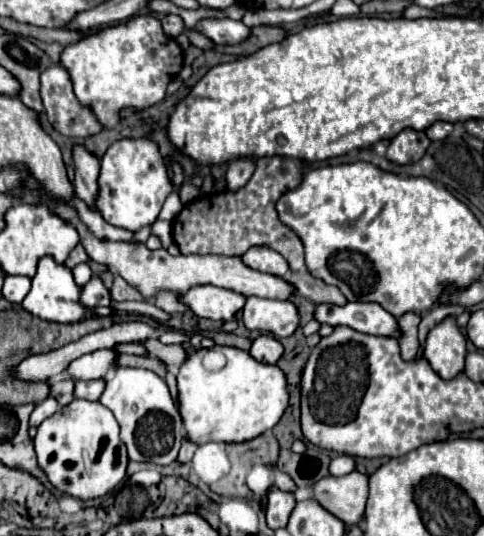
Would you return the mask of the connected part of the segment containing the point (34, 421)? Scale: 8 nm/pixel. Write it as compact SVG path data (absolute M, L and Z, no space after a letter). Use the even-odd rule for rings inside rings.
M47 397L43 403L35 405L35 411L31 413L31 421L29 421L29 425L31 425L31 427L39 427L45 419L49 419L53 413L57 413L57 409L59 409L57 401L55 401L53 397Z

